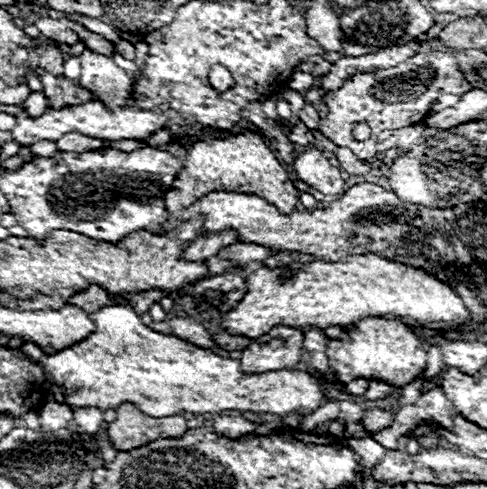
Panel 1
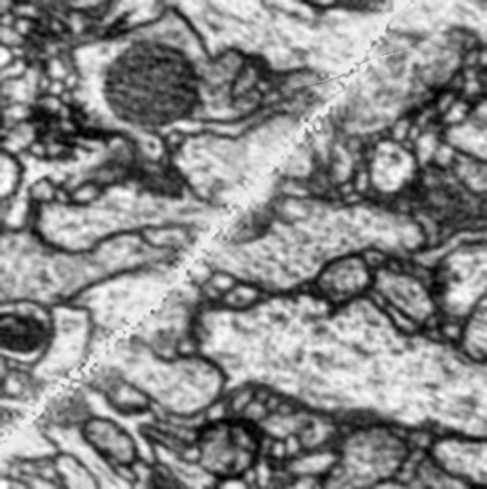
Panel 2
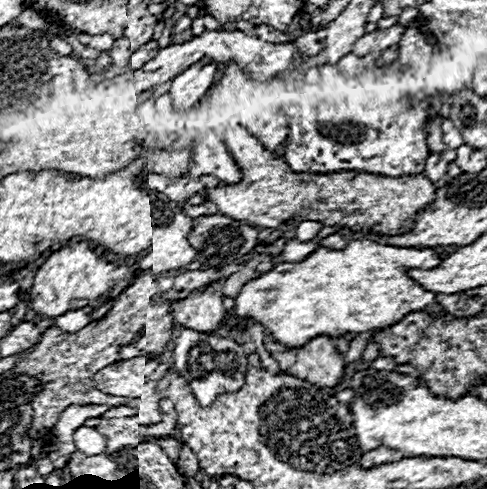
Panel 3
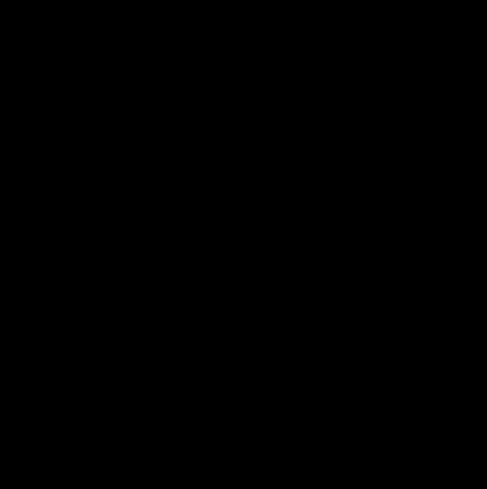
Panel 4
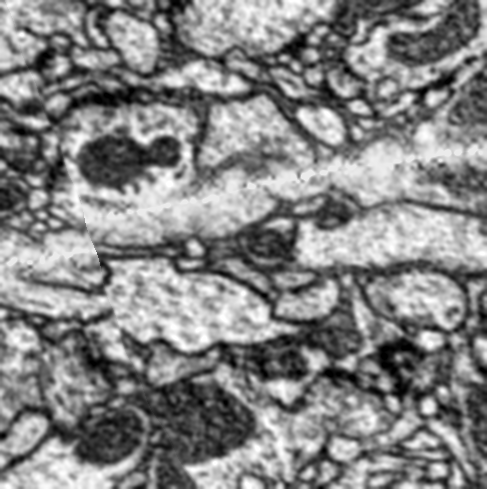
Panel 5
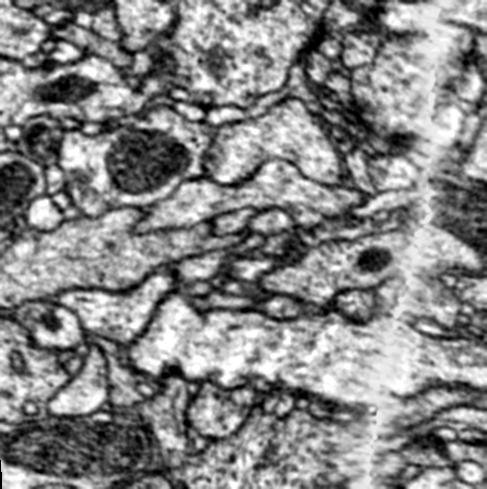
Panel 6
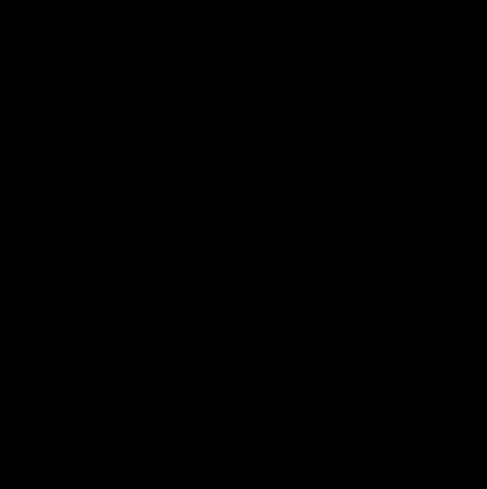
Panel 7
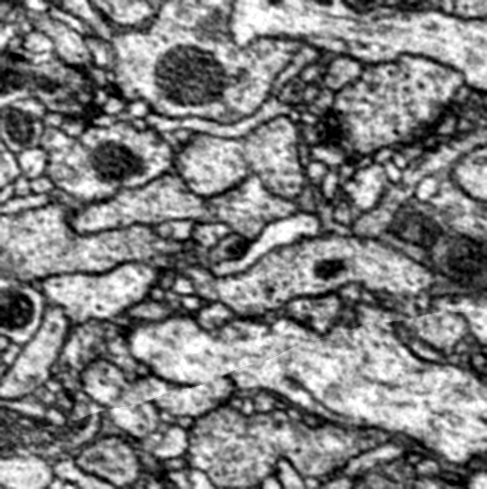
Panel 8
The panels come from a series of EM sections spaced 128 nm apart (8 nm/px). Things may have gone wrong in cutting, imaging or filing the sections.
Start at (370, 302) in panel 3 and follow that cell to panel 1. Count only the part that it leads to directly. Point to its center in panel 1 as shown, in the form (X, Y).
(124, 360)

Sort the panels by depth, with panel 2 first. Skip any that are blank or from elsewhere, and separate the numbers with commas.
2, 8, 6, 1, 5, 3

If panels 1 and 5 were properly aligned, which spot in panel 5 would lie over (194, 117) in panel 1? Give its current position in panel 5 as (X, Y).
(215, 74)

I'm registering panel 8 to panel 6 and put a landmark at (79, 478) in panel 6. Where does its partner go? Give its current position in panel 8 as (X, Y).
(36, 454)

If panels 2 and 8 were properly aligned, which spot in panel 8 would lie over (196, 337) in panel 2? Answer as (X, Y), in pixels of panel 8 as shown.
(163, 356)

